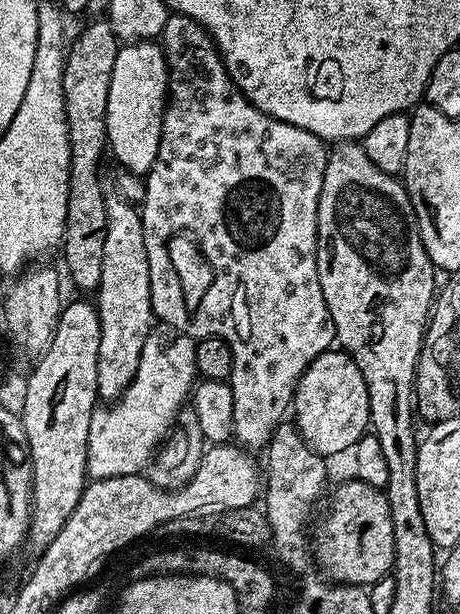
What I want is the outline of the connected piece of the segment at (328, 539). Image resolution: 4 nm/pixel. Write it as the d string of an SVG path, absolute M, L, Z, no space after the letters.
M349 478L337 486L328 513L318 520L310 548L319 571L329 581L337 585L371 586L381 583L392 572L394 526L390 526L390 506L381 489Z

